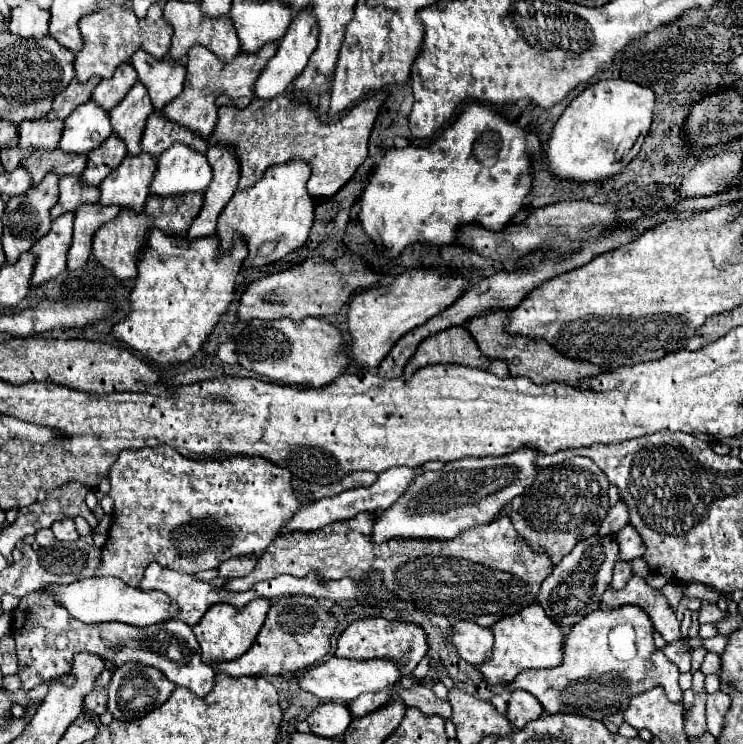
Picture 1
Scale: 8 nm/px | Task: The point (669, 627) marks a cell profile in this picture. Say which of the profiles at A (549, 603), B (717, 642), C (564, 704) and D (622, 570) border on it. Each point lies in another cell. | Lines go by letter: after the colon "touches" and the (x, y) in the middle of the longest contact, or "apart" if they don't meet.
A: touches (601, 594)
B: apart
C: touches (634, 605)
D: touches (623, 586)

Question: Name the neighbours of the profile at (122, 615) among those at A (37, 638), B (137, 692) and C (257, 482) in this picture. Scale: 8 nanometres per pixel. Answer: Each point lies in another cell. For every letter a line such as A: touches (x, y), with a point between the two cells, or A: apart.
A: touches (99, 622)
B: apart
C: touches (117, 578)

